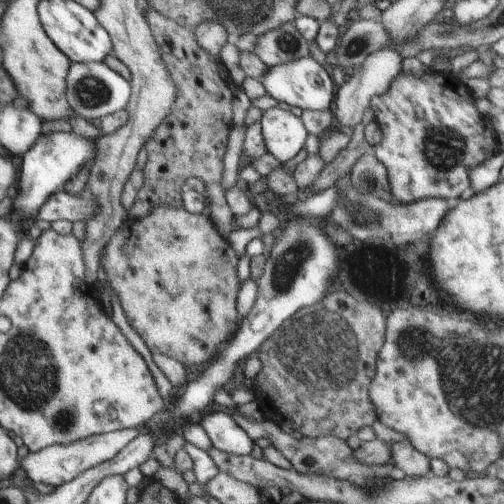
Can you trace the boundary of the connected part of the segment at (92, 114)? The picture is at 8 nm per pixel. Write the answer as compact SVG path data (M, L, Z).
M103 61L71 63L65 83L67 99L72 110L86 120L96 120L98 117L126 108L131 95L129 81L110 69Z

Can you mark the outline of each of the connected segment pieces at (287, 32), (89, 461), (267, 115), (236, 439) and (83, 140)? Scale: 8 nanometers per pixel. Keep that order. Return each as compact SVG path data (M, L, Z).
M290 21L258 35L253 53L269 68L310 55L308 45Z
M143 427L112 430L110 433L99 433L67 445L50 445L39 451L30 451L20 460L19 466L24 468L28 478L33 482L59 487L61 484L74 480L89 468L114 458L120 450L123 450L134 437L142 434L145 429Z
M282 104L262 112L260 121L262 136L267 152L275 156L282 164L290 158L294 158L304 146L308 134L301 117L295 116L288 106Z
M209 409L198 421L216 448L230 454L251 454L253 443L251 438L226 412Z
M73 131L41 134L22 156L20 179L16 183L17 194L12 199L12 212L9 218L22 222L25 227L30 226L45 200L62 190L65 182L76 176L79 171L85 167L90 169L96 157L96 140L80 136Z

